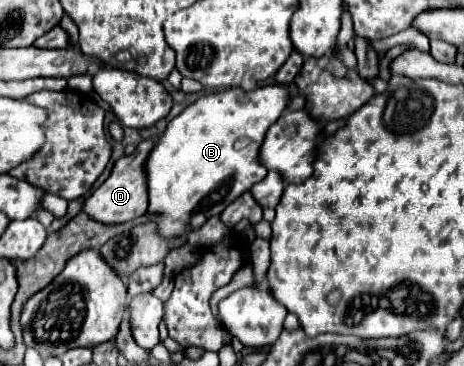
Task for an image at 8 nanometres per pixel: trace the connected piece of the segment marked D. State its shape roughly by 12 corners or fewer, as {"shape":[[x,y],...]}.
{"shape":[[156,139],[120,157],[86,199],[84,213],[106,225],[148,211],[144,165]]}

